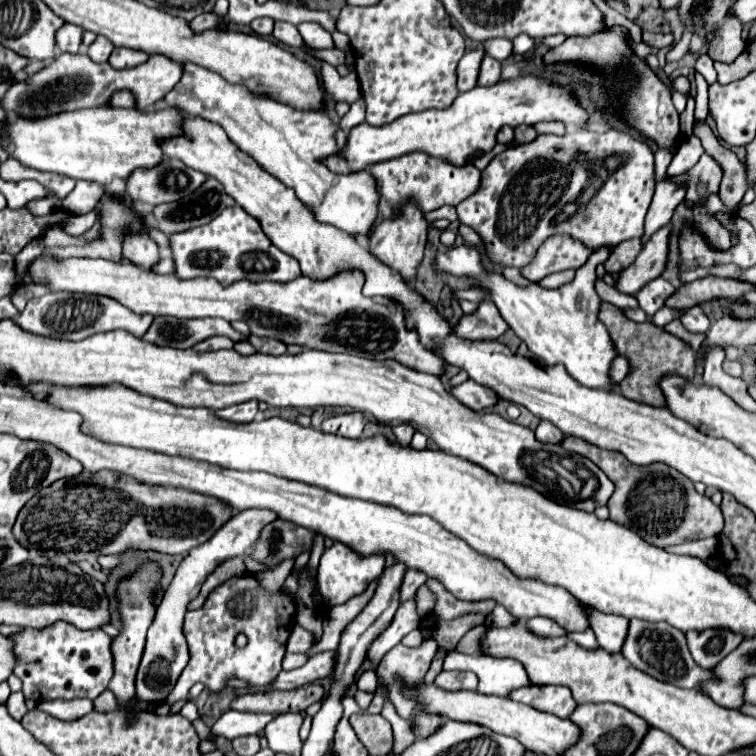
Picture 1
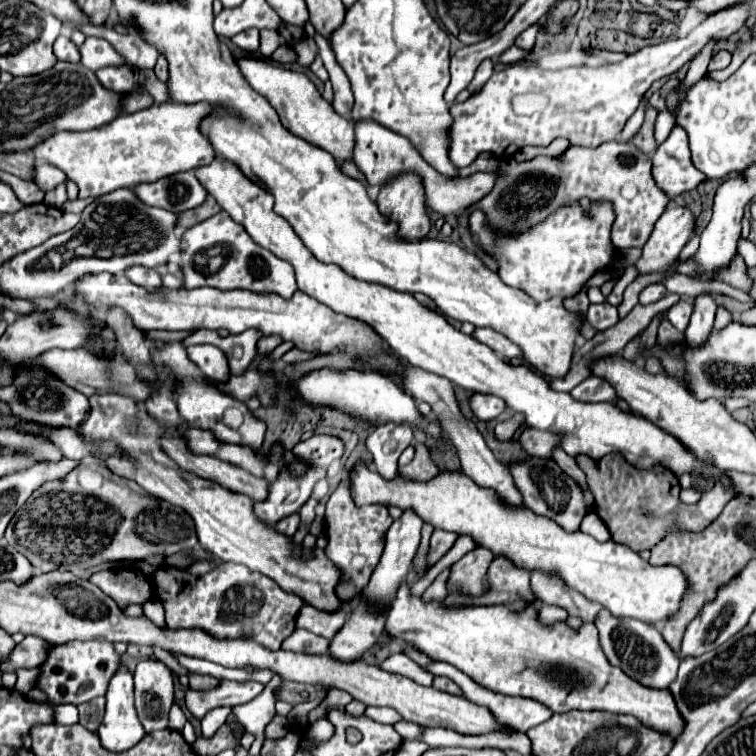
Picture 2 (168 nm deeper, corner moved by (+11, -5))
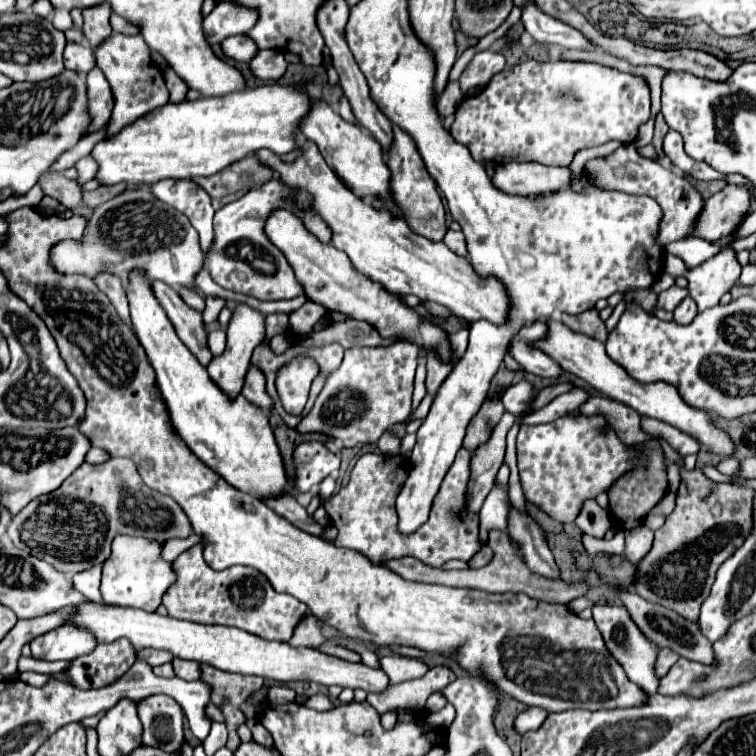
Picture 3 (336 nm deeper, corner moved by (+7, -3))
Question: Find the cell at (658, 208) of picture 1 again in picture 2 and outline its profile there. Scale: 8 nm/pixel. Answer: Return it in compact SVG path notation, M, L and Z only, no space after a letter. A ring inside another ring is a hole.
M675 126L665 144L661 144L653 156L653 180L669 196L669 200L693 190L705 180L705 174L691 162L687 132Z

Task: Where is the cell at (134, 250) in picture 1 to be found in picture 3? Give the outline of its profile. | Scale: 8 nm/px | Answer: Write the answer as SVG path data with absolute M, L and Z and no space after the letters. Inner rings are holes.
M155 280L153 292L155 292L155 298L161 302L163 310L167 312L171 324L175 326L175 332L181 338L181 342L195 354L195 358L201 362L201 366L207 368L213 354L207 346L209 328L203 324L201 314L197 310L189 308L181 300L181 296L171 286L167 286L163 282Z

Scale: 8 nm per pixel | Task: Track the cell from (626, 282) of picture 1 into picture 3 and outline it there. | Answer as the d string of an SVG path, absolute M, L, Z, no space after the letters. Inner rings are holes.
M727 184L721 192L705 200L705 210L701 212L701 222L697 222L693 236L713 242L733 234L751 214L749 198L751 192L745 186Z

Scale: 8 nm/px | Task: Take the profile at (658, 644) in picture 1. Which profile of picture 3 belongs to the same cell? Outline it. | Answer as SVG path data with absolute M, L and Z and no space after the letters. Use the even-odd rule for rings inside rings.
M593 606L593 620L605 640L607 650L623 666L627 678L635 682L643 692L655 694L659 686L659 678L653 674L655 652L651 656L641 656L641 630L633 626L633 620L629 618L629 612L625 610L625 606Z

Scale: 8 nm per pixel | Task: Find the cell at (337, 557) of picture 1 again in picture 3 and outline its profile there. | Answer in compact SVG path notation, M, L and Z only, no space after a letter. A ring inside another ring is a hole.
M461 448L457 458L445 476L437 498L433 500L429 522L423 524L417 532L401 534L397 530L397 512L395 498L405 484L409 472L409 460L403 454L383 456L383 454L365 454L357 460L349 484L343 486L337 494L325 500L325 510L329 514L331 524L337 526L339 534L335 538L337 546L357 550L367 558L375 558L377 564L387 562L391 558L413 556L427 566L441 568L447 560L471 560L473 554L481 550L479 538L479 516L469 512L467 508L467 482L469 482L469 460L471 452Z

